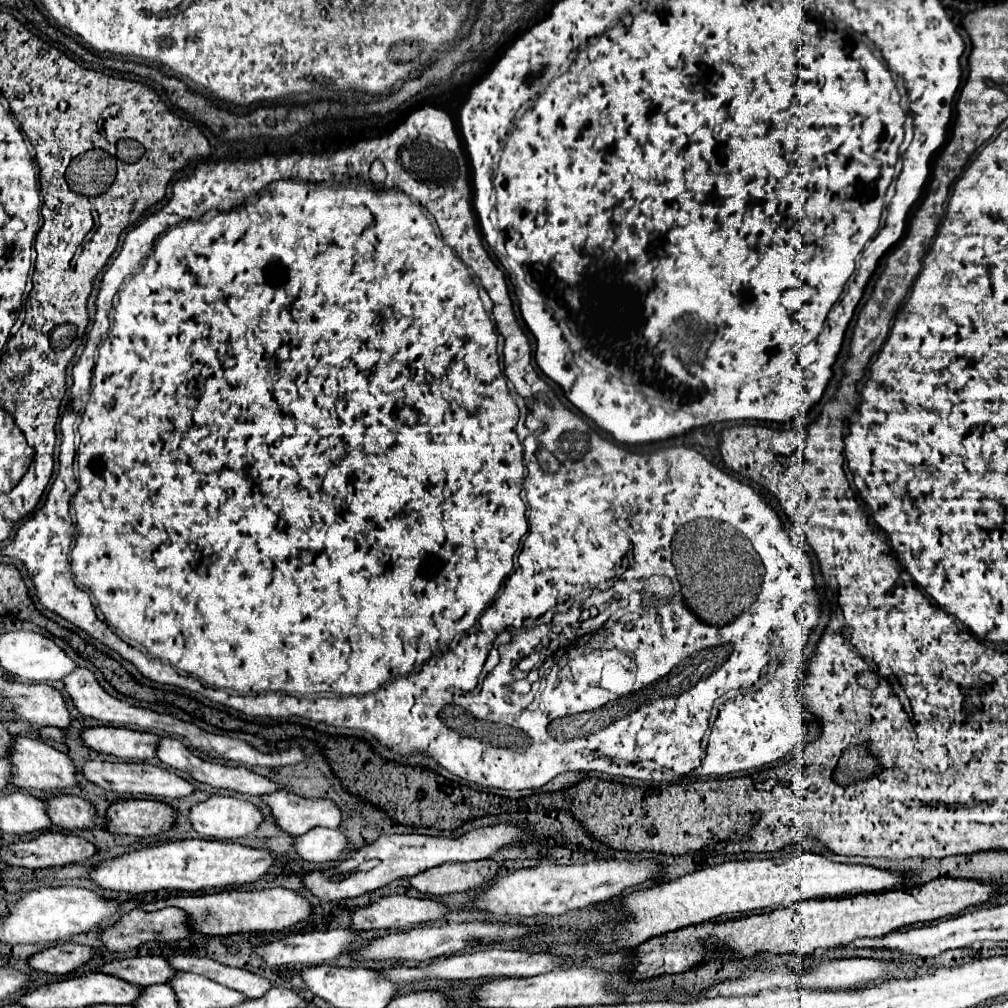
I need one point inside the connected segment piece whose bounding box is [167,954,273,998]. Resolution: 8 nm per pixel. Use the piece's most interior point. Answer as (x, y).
(251, 985)

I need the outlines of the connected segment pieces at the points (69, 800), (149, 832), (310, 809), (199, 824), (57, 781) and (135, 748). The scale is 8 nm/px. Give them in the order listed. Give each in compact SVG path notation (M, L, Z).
M59 794L59 796L51 796L43 802L45 802L45 812L49 812L47 816L51 818L51 822L69 832L85 830L85 828L93 826L95 808L79 796Z
M117 800L109 806L107 830L113 834L155 836L169 830L175 820L175 810L155 800Z
M279 790L263 794L261 800L271 808L277 826L291 836L305 834L309 828L315 826L339 828L341 824L341 810L331 800L325 798L307 800L291 792Z
M211 796L189 810L191 826L213 840L233 840L251 834L261 824L261 812L247 800L233 796Z
M13 736L13 744L9 748L7 760L11 762L11 778L9 784L21 790L65 790L77 784L75 780L75 766L67 754L55 750L43 740L27 738L27 736Z
M93 726L93 728L83 728L81 730L81 744L89 750L95 752L105 752L123 760L151 760L155 758L155 746L157 740L161 740L153 732L139 732L139 730L129 730L129 728L119 728L119 726Z

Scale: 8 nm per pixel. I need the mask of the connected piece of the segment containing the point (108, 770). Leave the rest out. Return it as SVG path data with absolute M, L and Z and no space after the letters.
M87 760L81 768L81 774L95 786L103 790L111 790L117 794L133 794L133 796L149 796L149 798L183 798L193 792L193 786L187 780L181 780L175 772L161 770L159 766L147 762L103 762L103 760Z

